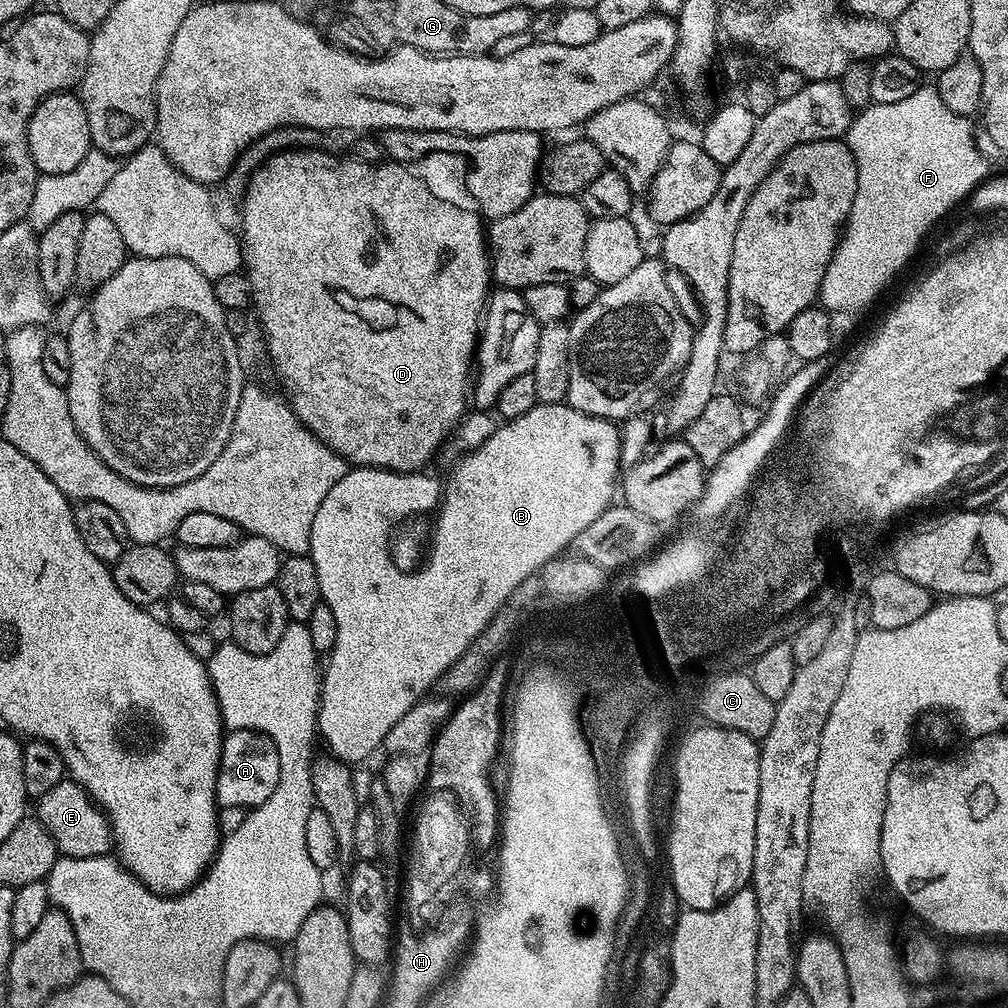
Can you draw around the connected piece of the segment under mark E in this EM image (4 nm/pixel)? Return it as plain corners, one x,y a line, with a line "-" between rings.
71,778
60,780
58,786
39,796
34,804
34,815
54,838
60,856
90,858
106,856
113,851
112,826
104,815
104,809
97,805
81,784

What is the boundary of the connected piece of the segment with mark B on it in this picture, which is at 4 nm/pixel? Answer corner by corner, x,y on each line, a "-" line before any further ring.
566,402
558,404
542,404
537,403
535,408
530,409
526,414
522,414
518,418
501,423
497,427
496,432
490,434
484,442
477,444
476,448
467,453
463,457
464,460
452,473
448,476
448,481
444,484
444,493
440,496
440,484
432,476
424,476
423,471
419,472
393,472
387,468
370,468
367,466
356,466
349,470
338,482
334,482
334,487
330,490
330,494
326,494
326,498
322,498
322,506
318,506
318,514
314,514
314,526
310,526
310,550
307,555
311,556
314,562
314,570
318,570
318,586
320,587
320,598
323,604
330,606
330,610
334,610
334,622
338,622
338,638
334,642
331,652
327,653
325,663
322,668
322,683
320,686
320,713
316,719
316,727
318,736
321,741
328,743
328,748
333,757
341,762
353,762
352,760
364,760
380,743
387,741
392,734
392,728
400,721
404,715
412,709
413,706
420,703
429,695
428,687
432,683
439,681
443,677
445,670
450,666
454,666
454,662
458,662
458,658
470,646
470,642
474,642
474,638
478,638
478,634
482,634
482,630
486,630
486,626
494,618
494,614
498,614
500,607
507,602
510,594
515,588
521,584
531,581
532,576
541,571
545,564
557,559
565,551
564,547
575,545
578,534
582,534
582,530
586,530
586,526
590,526
590,522
594,522
594,518
598,518
598,514
602,514
613,503
614,497
618,492
618,473
621,471
620,462
620,434
621,429
617,427
613,421
603,420
597,416
587,416
578,410
574,410

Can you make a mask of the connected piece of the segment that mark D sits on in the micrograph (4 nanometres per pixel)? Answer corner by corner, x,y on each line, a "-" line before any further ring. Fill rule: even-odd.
285,151
277,152
261,163
248,178
248,185
242,201
244,217
238,222
238,228
244,233
244,244
246,245
246,256
244,258
244,269
252,272
252,289
254,289
254,300
260,304
260,316
266,321
268,336
263,343
268,348
271,367
274,369
274,376
284,383
283,391
286,399
291,404
294,414
314,435
330,450
338,451
339,448
422,448
422,446
435,446
439,449
441,444
452,434
453,429
466,413
466,406
470,400
470,373
474,368
474,357
484,309
490,295
490,261
486,251
486,228
481,217
466,216
452,213
452,208
443,208
436,205
436,200
431,200
429,188
412,174
404,165
397,162
388,162
383,168
360,168
360,164
347,162
340,156
323,156
320,152
-
279,364
360,364
360,368
276,368

